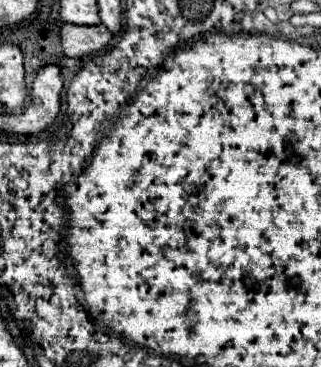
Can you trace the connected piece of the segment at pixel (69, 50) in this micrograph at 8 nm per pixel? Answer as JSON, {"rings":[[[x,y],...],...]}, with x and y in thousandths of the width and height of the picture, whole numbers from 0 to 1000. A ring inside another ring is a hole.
{"rings":[[[199,63],[187,74],[187,117],[193,139],[212,155],[262,155],[293,150],[318,134],[330,134],[349,112],[349,90],[312,63],[312,68],[224,68]]]}

